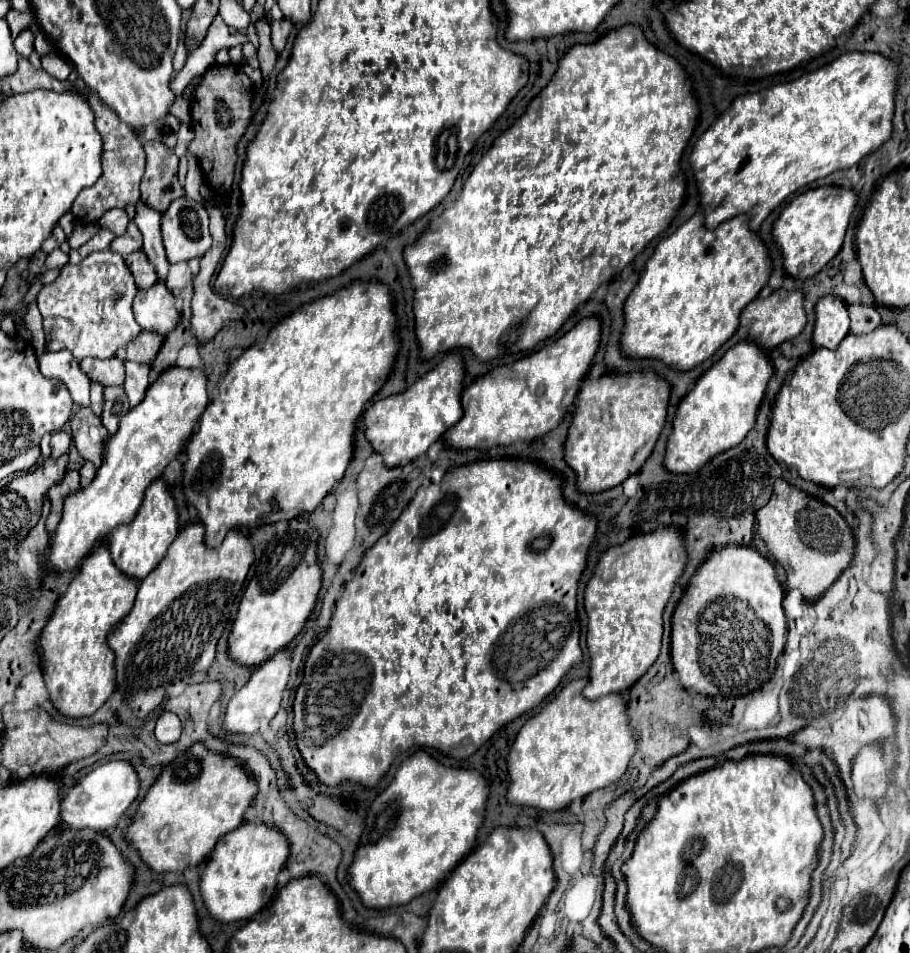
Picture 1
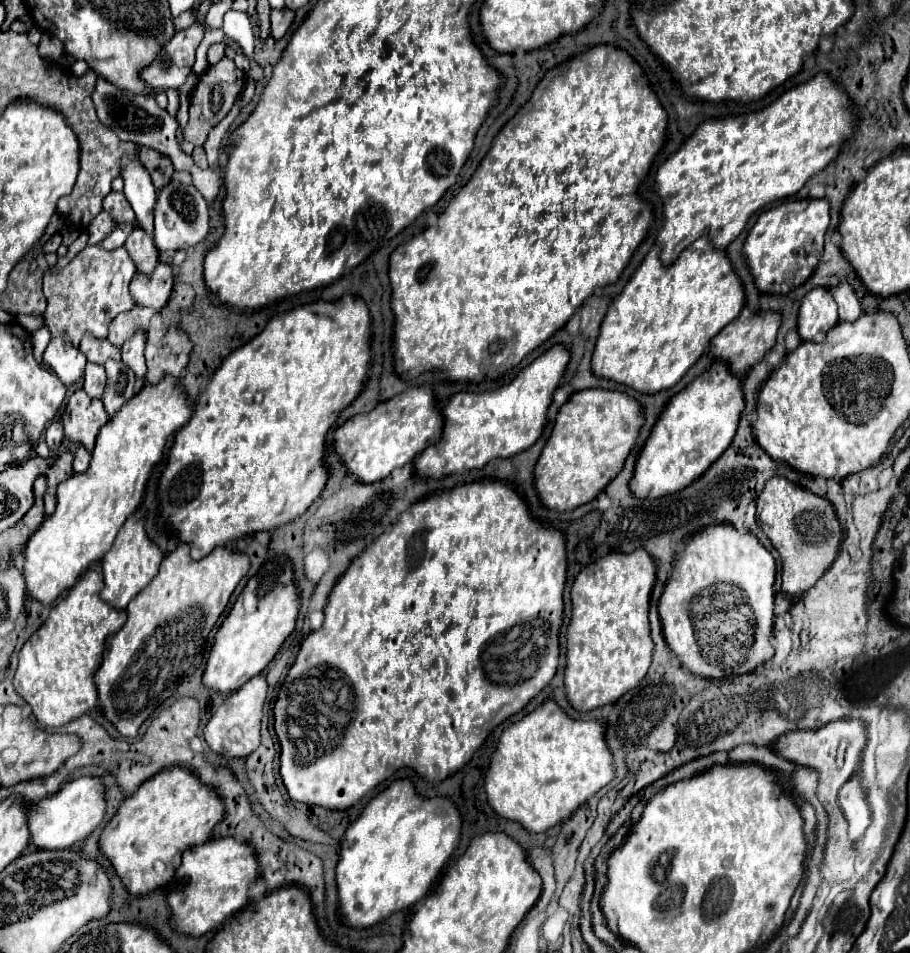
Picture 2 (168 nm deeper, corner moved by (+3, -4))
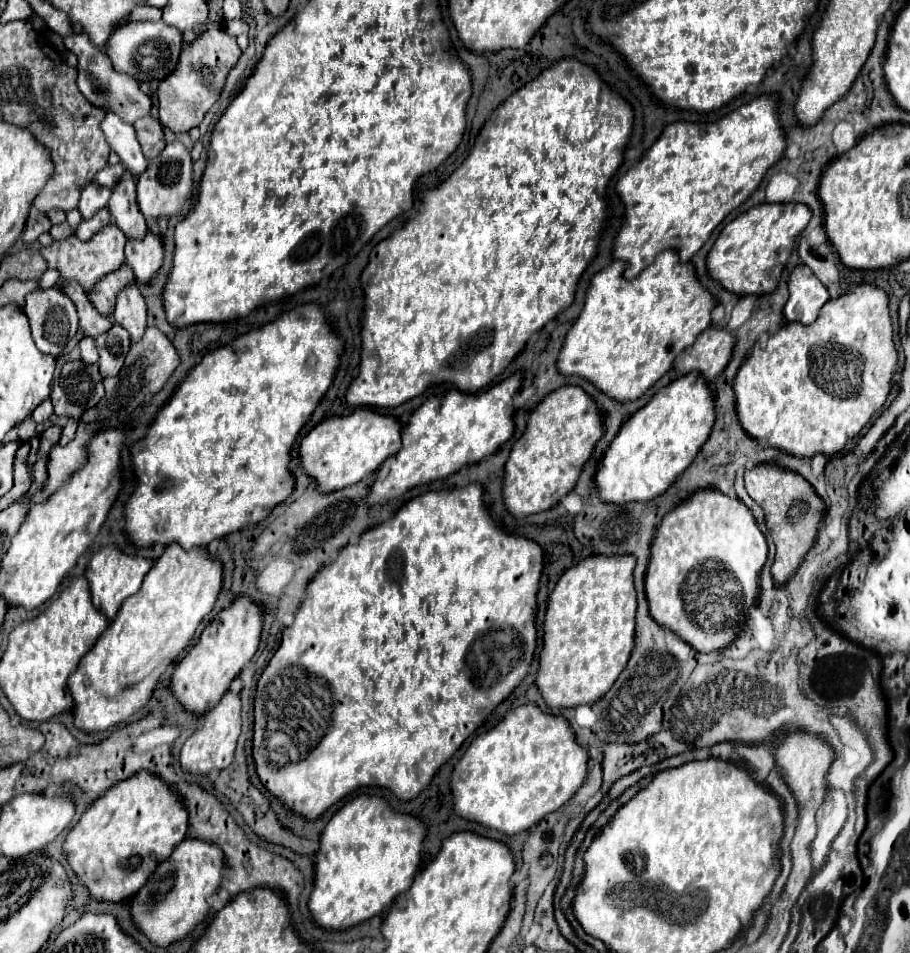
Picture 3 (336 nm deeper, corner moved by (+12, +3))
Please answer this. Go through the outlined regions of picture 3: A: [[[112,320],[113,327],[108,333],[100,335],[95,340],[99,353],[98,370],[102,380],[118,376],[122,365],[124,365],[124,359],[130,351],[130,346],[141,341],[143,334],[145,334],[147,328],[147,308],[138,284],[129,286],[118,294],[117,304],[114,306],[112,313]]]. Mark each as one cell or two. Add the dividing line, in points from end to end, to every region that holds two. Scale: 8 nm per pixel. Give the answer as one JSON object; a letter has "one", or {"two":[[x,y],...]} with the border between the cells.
{"A":{"two":[[113,321],[127,332],[132,343]]}}

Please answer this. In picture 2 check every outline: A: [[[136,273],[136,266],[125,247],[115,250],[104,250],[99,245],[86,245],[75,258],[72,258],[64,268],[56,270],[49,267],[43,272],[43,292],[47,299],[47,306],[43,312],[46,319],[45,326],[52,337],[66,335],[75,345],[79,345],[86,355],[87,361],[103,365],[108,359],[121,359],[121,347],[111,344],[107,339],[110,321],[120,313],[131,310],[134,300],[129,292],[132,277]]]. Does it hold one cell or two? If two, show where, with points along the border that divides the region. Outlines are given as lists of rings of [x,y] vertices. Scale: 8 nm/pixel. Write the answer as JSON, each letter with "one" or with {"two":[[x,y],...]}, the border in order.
{"A":{"two":[[106,338],[98,337],[88,332],[79,344]]}}

